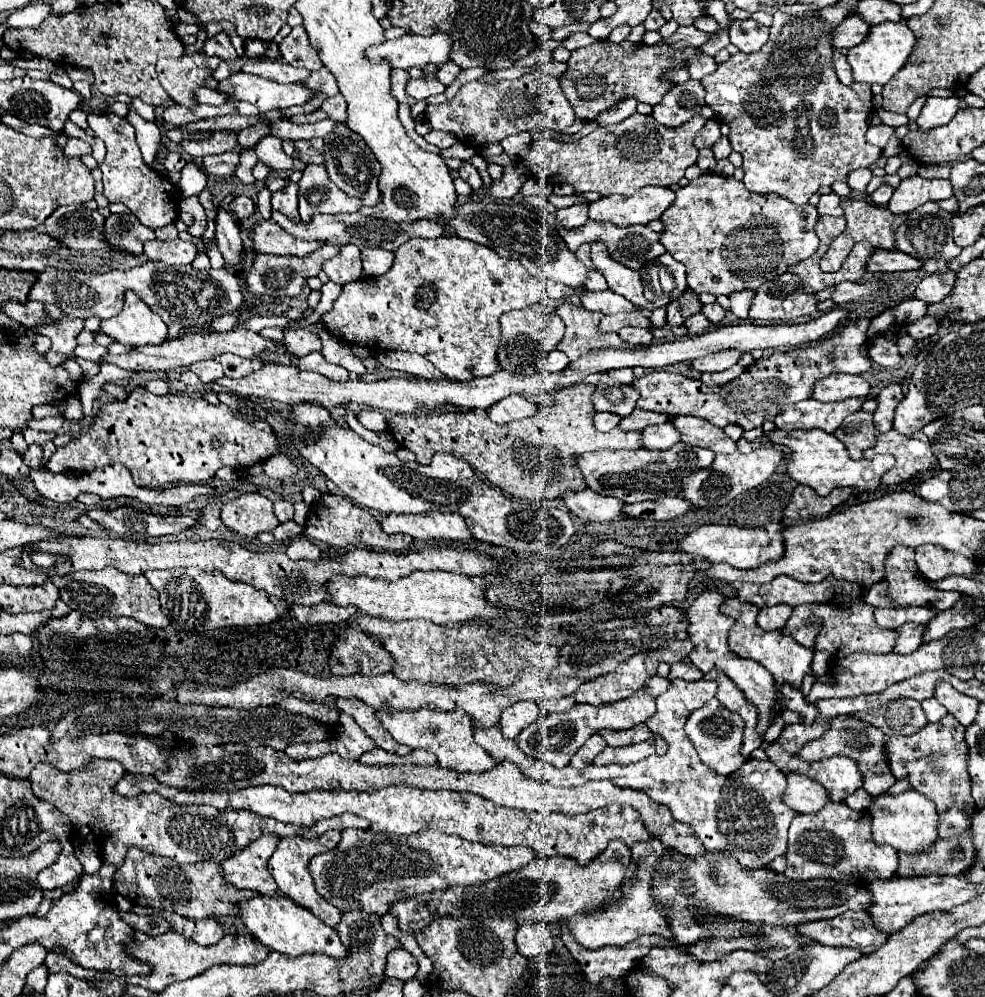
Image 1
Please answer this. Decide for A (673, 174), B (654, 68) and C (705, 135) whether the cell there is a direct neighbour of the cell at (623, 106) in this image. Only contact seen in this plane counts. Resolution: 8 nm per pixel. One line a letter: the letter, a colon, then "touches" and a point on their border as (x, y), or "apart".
A: touches (619, 122)
B: touches (615, 104)
C: apart

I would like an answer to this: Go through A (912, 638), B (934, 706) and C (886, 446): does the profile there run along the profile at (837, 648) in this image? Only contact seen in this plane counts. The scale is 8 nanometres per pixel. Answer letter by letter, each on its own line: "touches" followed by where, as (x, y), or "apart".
A: touches (896, 641)
B: apart
C: apart

